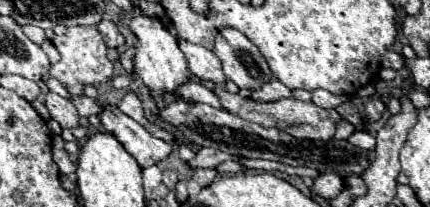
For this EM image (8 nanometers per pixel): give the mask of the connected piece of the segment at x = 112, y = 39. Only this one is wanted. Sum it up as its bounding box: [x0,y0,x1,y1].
[97,18,125,48]

